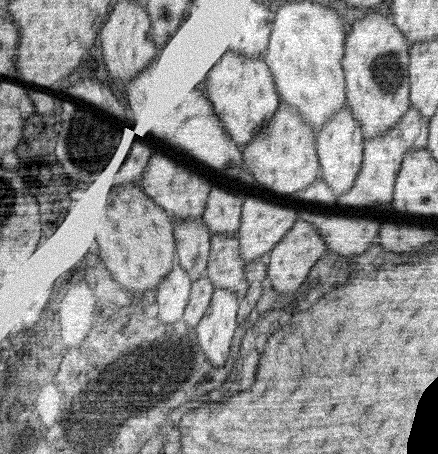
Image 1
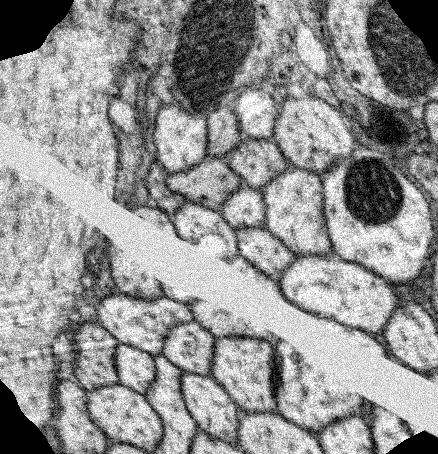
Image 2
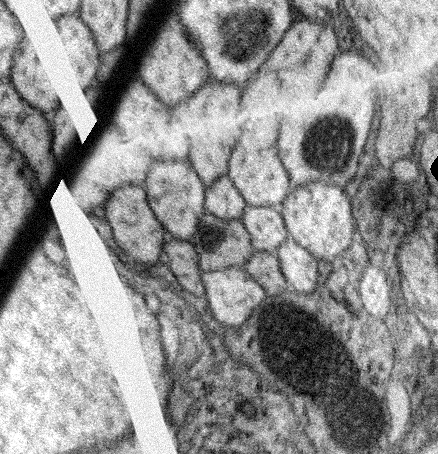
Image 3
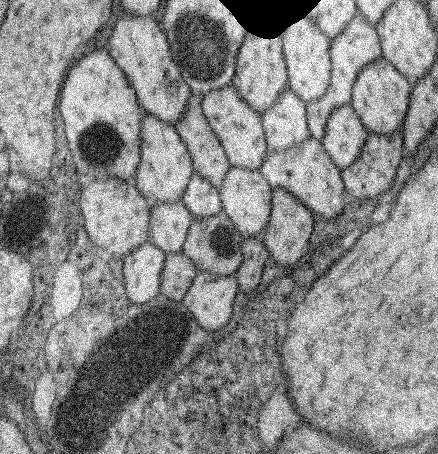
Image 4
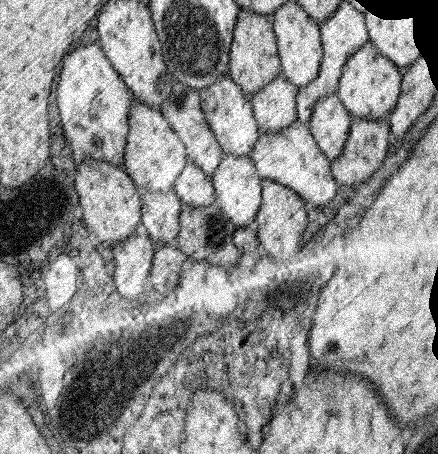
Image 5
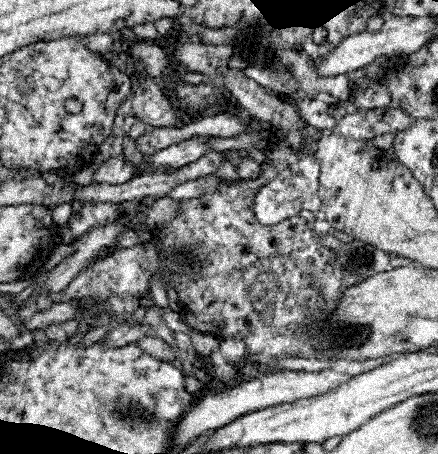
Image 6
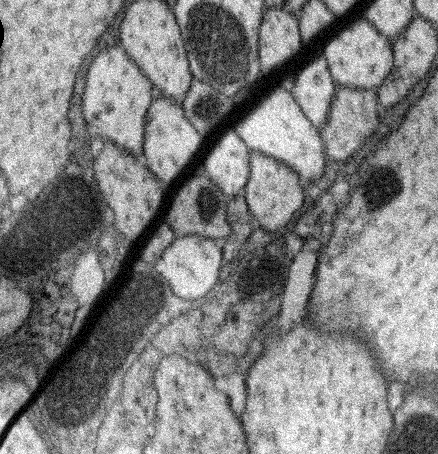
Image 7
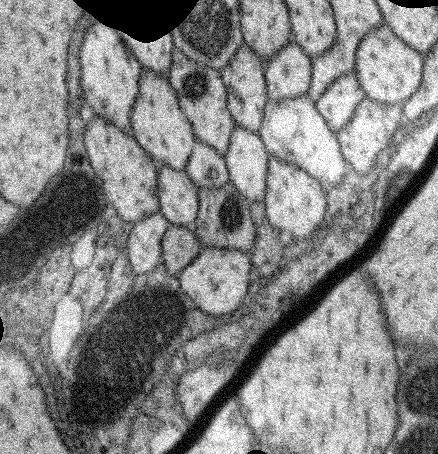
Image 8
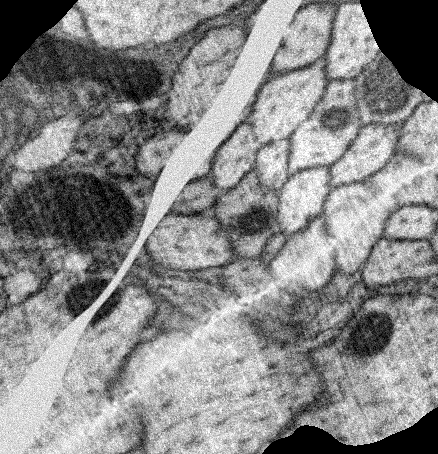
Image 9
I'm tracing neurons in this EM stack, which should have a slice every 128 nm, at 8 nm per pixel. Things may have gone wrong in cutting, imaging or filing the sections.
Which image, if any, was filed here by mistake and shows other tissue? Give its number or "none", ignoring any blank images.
6

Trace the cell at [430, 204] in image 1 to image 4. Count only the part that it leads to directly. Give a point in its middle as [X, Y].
[381, 96]

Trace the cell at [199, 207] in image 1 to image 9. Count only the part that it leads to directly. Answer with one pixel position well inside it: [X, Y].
[283, 104]

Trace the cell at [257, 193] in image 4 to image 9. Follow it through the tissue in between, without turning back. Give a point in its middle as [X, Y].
[305, 197]

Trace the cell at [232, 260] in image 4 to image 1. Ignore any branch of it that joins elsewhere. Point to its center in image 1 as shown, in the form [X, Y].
[225, 264]

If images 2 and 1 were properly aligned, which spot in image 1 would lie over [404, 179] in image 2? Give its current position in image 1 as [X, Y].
[63, 115]

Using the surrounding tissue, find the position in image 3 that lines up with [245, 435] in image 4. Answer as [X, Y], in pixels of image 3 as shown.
[189, 426]

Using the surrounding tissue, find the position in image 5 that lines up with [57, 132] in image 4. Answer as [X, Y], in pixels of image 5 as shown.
[50, 134]

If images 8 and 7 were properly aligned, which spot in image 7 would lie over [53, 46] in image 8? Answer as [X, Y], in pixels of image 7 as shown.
[63, 55]

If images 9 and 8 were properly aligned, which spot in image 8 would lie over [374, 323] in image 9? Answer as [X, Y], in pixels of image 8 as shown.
[401, 179]

